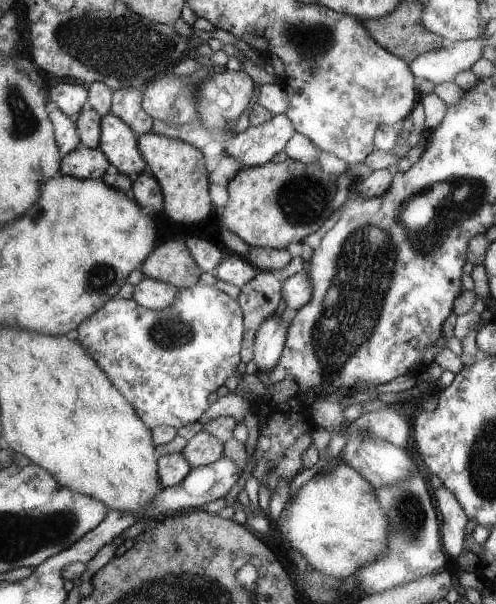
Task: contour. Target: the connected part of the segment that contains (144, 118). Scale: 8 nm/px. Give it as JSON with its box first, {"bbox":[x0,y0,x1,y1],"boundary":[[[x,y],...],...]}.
{"bbox":[111,88,154,134],"boundary":[[[120,88],[114,94],[111,113],[121,117],[135,132],[143,134],[153,128],[154,117],[143,108],[144,92],[141,89]]]}

